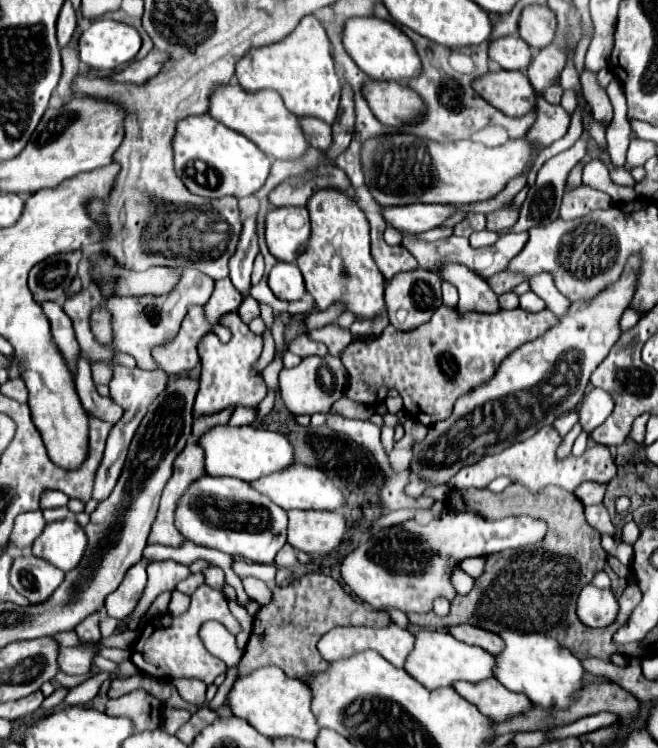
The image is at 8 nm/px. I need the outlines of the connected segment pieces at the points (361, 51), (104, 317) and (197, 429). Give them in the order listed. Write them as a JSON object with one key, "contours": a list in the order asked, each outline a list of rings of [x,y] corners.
{"contours":[[[[376,16],[370,18],[350,18],[344,28],[344,48],[350,58],[366,72],[372,80],[386,82],[410,82],[420,74],[420,56],[412,40],[392,22],[380,20]]],[[[96,310],[92,314],[92,330],[94,330],[94,334],[100,342],[110,342],[112,340],[112,332],[110,332],[108,324],[110,324],[110,318],[104,310]]],[[[228,408],[228,410],[222,410],[218,414],[212,414],[212,416],[206,416],[206,418],[198,418],[192,425],[192,438],[196,442],[202,434],[206,434],[210,428],[214,426],[220,426],[220,424],[226,424],[230,414],[232,414],[234,408]]]]}

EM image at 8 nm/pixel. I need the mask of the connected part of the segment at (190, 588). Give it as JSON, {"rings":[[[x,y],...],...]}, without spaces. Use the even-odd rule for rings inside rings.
{"rings":[[[198,572],[198,574],[190,574],[186,580],[182,580],[182,582],[176,584],[176,590],[184,592],[184,594],[192,594],[192,592],[202,584],[202,582],[204,582],[202,572]]]}

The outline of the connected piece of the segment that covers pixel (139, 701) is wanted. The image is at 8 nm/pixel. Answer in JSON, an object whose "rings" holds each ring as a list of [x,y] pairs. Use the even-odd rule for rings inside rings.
{"rings":[[[134,690],[122,698],[108,700],[106,714],[132,718],[136,732],[154,730],[162,722],[162,702],[144,690]]]}

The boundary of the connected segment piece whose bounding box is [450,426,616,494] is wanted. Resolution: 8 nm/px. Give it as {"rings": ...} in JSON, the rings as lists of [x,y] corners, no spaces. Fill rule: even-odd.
{"rings":[[[544,426],[540,432],[536,432],[532,438],[526,438],[522,442],[514,442],[500,454],[490,454],[480,458],[480,462],[464,466],[452,480],[450,490],[458,488],[486,488],[494,478],[506,476],[514,484],[524,486],[526,490],[532,490],[532,494],[540,494],[548,486],[558,486],[562,490],[574,492],[582,482],[600,482],[606,484],[616,476],[616,462],[612,462],[610,450],[602,450],[602,446],[586,448],[582,456],[566,456],[556,458],[556,449],[562,442],[559,435],[552,426]]]}

